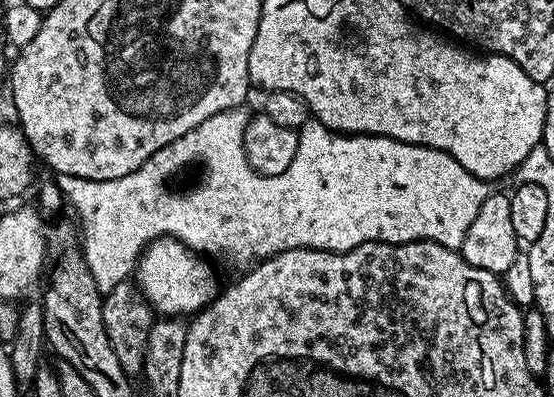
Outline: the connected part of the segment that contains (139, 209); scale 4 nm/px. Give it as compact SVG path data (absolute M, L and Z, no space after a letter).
M243 108L226 110L217 116L209 116L209 120L201 120L201 124L197 124L197 128L193 128L195 134L199 134L199 142L195 142L195 146L199 146L199 154L191 154L191 162L195 162L195 158L199 158L199 162L203 162L203 166L207 166L207 174L219 174L219 178L207 178L207 182L203 182L203 190L195 190L195 194L167 194L170 189L167 186L167 178L171 178L171 144L165 144L165 148L153 152L153 156L149 156L149 160L145 160L145 164L141 164L141 168L137 168L137 172L129 172L129 176L117 176L117 180L90 182L77 176L58 175L59 191L68 203L71 201L72 208L79 213L79 218L83 221L81 251L88 264L89 272L92 273L96 288L102 295L113 292L113 288L117 288L117 284L128 281L136 273L140 254L147 249L150 242L157 238L176 238L179 242L184 242L190 250L202 252L207 256L224 254L231 262L247 262L246 264L269 258L273 254L280 254L282 250L308 249L341 252L349 251L367 242L436 242L450 250L462 251L465 232L469 232L469 224L473 224L481 204L493 193L490 181L473 176L473 172L461 168L461 164L457 164L457 160L453 160L453 156L449 156L443 150L434 150L428 146L414 146L392 138L379 138L376 134L336 134L334 130L325 128L314 120L308 120L299 129L297 153L292 164L289 164L289 168L285 168L283 174L265 176L256 172L245 156L243 137L249 117L248 111L245 111L246 109Z

